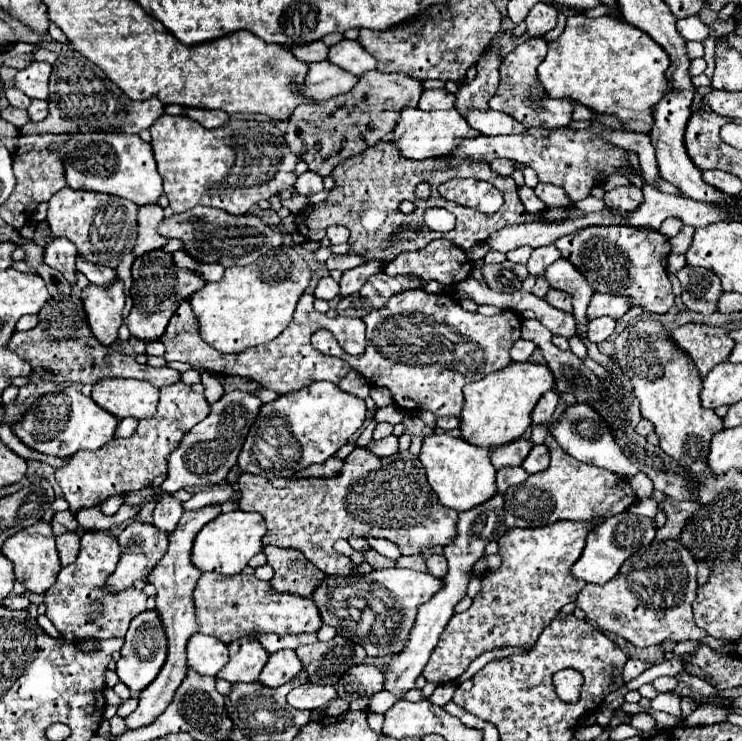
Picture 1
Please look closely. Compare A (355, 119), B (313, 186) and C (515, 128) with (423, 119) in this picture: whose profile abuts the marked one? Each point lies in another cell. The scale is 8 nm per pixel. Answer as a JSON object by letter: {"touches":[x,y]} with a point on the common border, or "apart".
{"A":{"touches":[399,116]},"B":"apart","C":{"touches":[471,126]}}

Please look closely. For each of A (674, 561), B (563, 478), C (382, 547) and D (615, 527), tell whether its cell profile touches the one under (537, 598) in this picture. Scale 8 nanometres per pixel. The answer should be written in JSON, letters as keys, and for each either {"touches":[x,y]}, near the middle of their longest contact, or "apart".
{"A":{"touches":[580,592]},"B":{"touches":[550,524]},"C":"apart","D":{"touches":[580,557]}}

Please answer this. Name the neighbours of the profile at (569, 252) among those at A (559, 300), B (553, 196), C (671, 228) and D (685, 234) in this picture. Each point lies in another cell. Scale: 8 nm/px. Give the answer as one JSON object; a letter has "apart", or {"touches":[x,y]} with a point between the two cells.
{"A":"apart","B":"apart","C":{"touches":[662,234]},"D":{"touches":[670,244]}}

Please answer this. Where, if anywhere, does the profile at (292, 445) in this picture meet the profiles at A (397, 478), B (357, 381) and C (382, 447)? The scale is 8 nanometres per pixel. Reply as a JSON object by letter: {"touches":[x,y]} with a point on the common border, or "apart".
{"A":{"touches":[257,474]},"B":{"touches":[348,393]},"C":"apart"}

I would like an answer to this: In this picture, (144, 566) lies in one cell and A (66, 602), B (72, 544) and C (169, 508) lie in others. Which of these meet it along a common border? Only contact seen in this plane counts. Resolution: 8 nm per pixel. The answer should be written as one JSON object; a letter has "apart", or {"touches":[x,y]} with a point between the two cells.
{"A":{"touches":[114,570]},"B":"apart","C":{"touches":[158,529]}}

